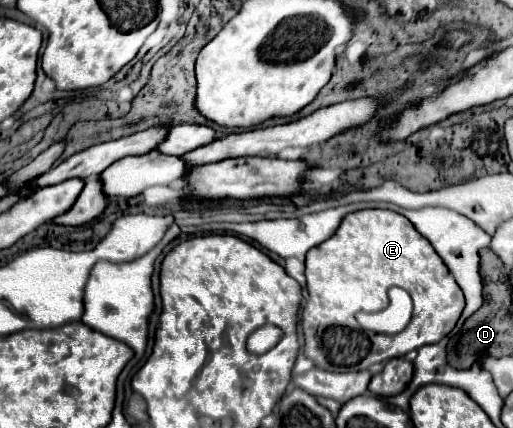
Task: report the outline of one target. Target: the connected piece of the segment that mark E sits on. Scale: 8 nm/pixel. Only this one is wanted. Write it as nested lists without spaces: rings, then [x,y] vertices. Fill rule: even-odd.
[[[359,210],[359,212],[347,214],[341,220],[337,232],[329,240],[321,242],[319,246],[307,252],[305,266],[307,266],[305,278],[307,278],[309,298],[301,312],[301,318],[303,318],[301,326],[305,336],[303,354],[311,358],[315,366],[321,370],[329,370],[329,372],[367,370],[371,364],[405,356],[407,352],[417,350],[425,344],[435,344],[453,330],[455,322],[459,320],[465,308],[465,298],[461,288],[457,286],[455,278],[451,276],[443,260],[433,250],[433,246],[413,228],[413,224],[405,216],[393,210]],[[391,286],[405,288],[413,300],[413,318],[407,324],[407,328],[393,336],[383,336],[383,334],[375,334],[359,328],[353,314],[377,312],[385,308],[389,302],[387,290]]]

